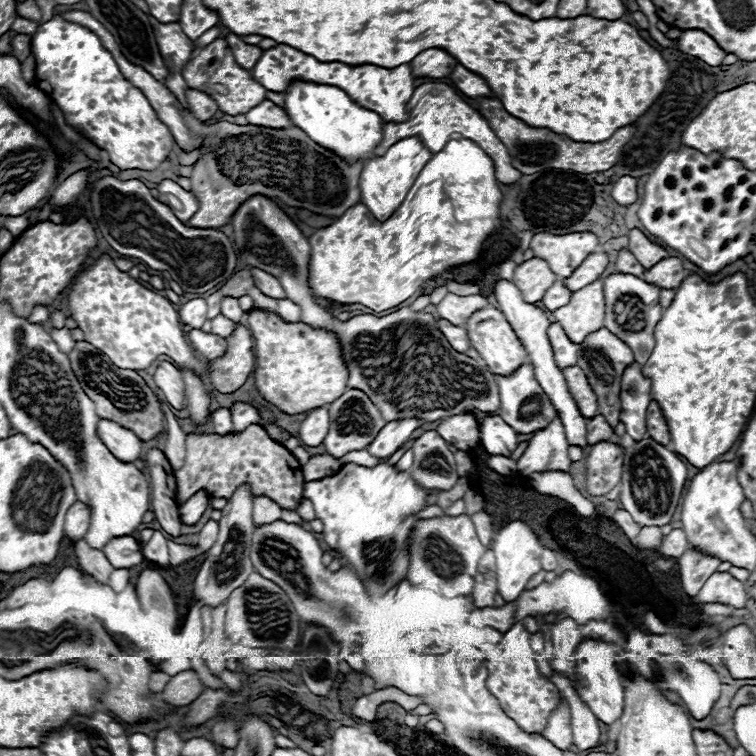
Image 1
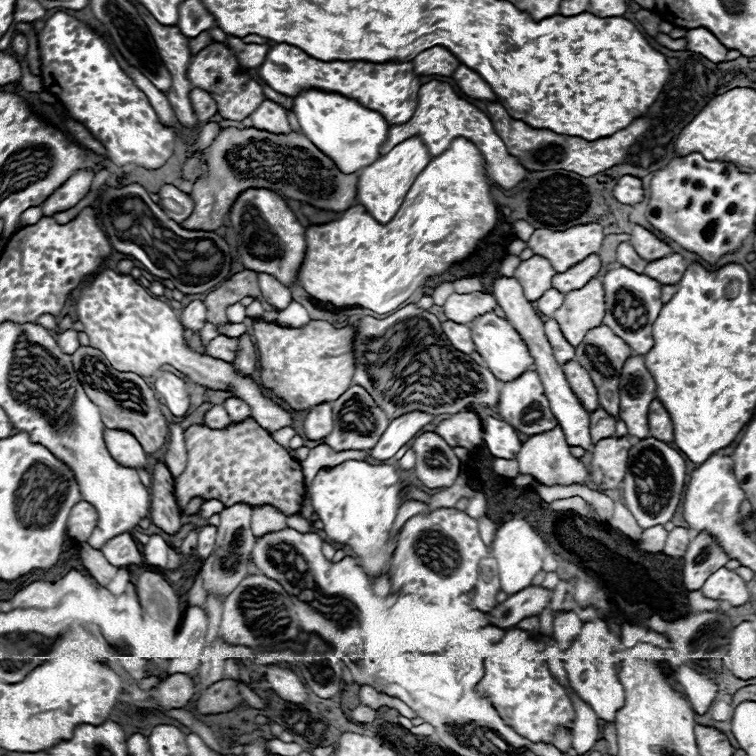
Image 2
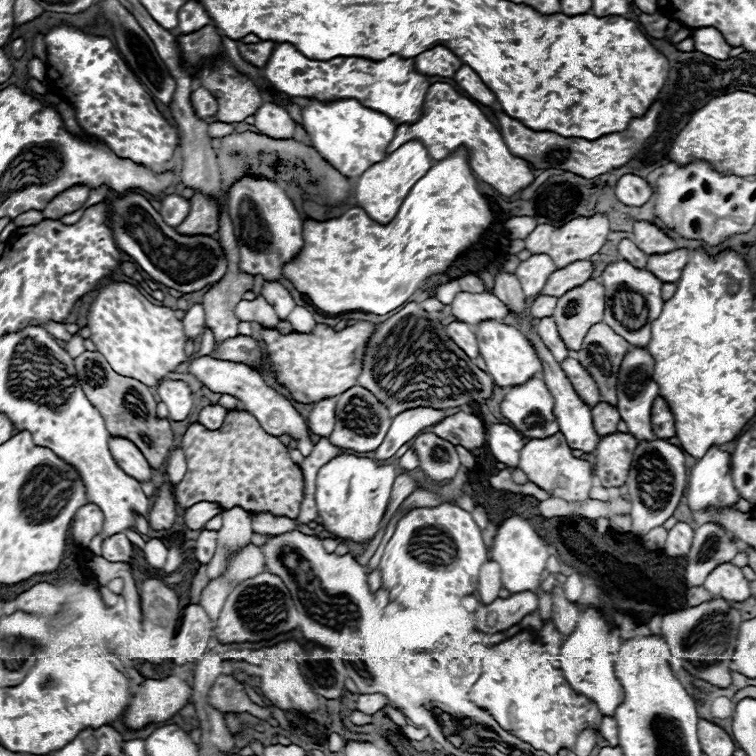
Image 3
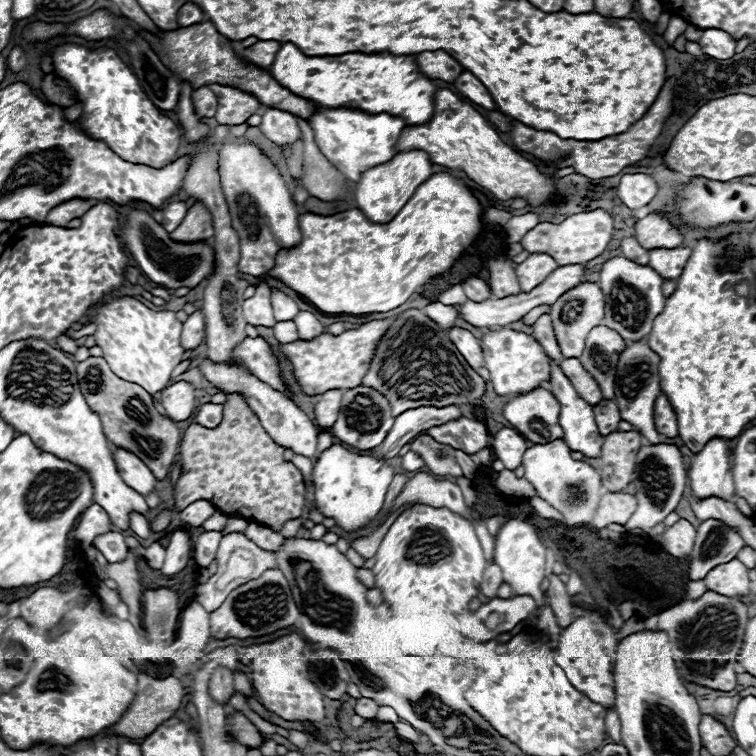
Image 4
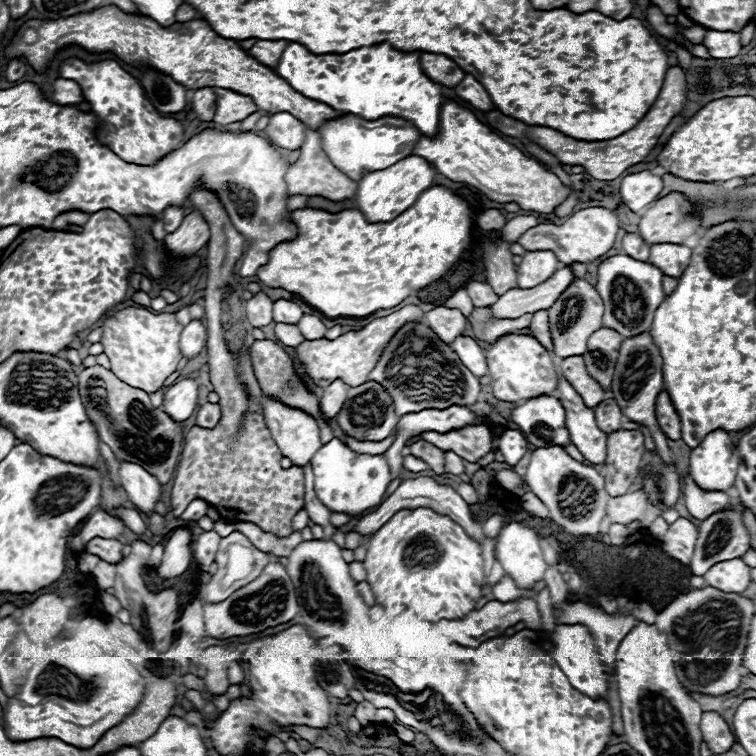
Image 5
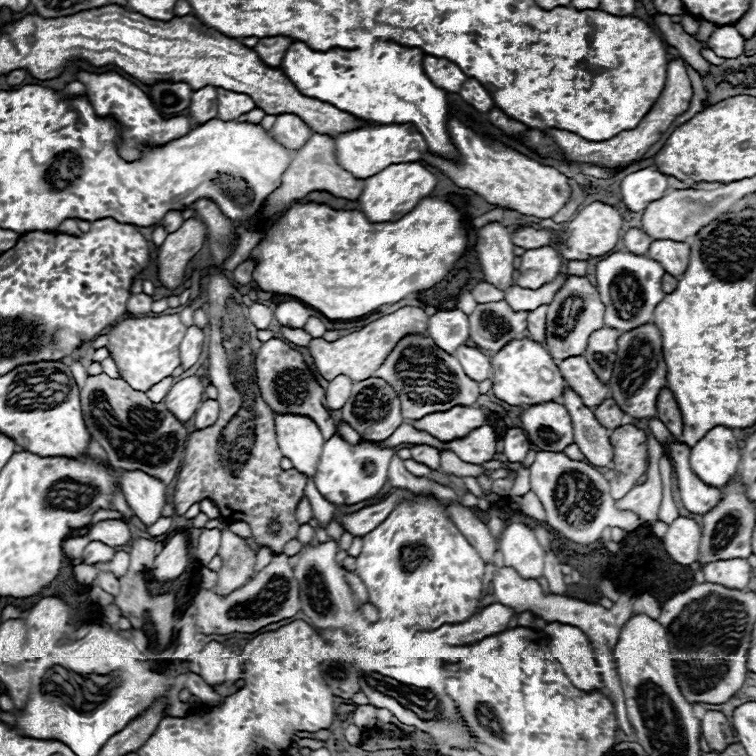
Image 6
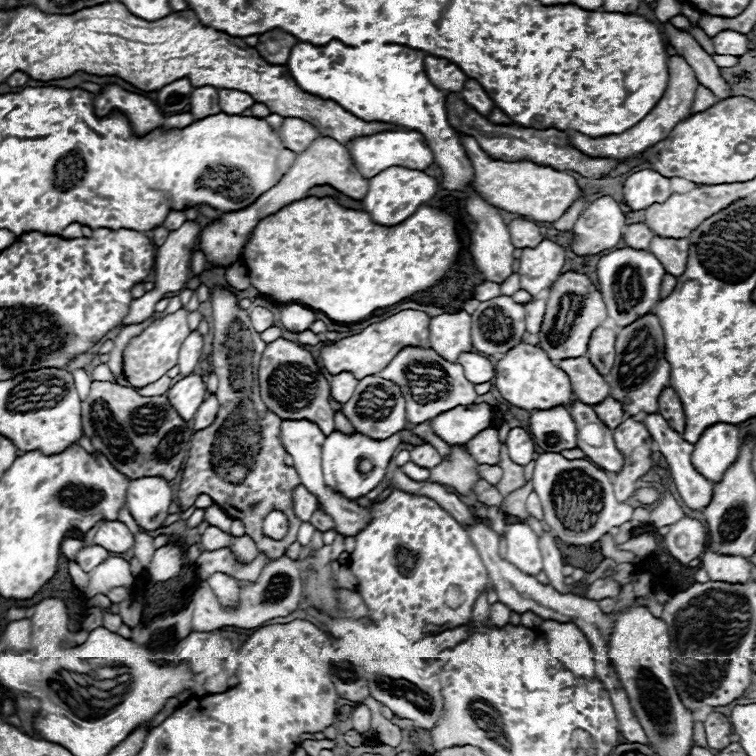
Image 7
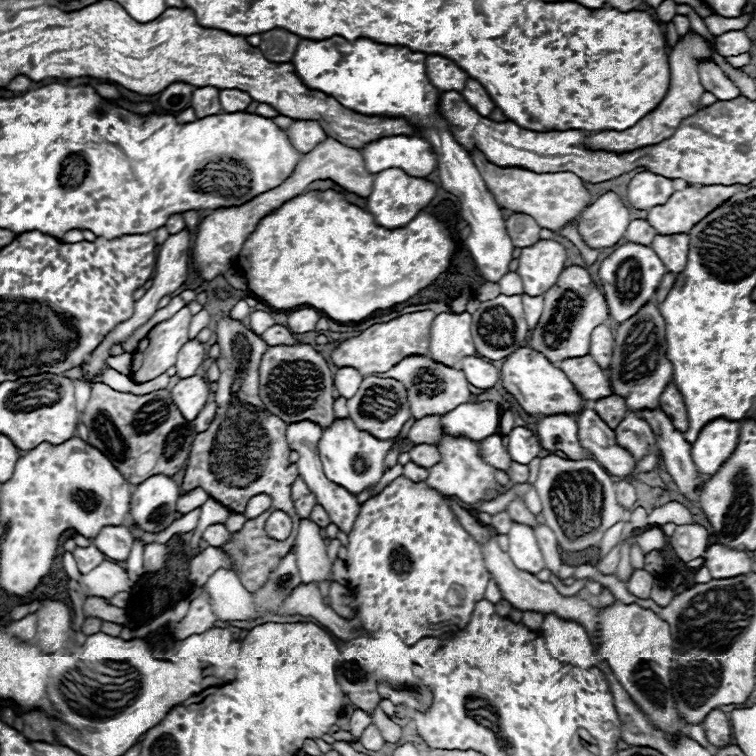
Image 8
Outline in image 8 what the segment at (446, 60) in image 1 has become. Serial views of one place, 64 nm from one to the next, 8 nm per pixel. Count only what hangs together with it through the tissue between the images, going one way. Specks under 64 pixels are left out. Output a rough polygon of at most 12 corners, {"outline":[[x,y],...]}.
{"outline":[[428,56],[426,72],[442,92],[460,92],[468,74],[452,60]]}

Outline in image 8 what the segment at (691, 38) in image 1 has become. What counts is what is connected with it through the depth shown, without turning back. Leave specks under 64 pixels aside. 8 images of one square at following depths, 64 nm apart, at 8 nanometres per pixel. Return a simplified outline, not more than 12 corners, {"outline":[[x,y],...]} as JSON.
{"outline":[[730,30],[716,38],[722,56],[738,56],[750,50],[744,30]]}

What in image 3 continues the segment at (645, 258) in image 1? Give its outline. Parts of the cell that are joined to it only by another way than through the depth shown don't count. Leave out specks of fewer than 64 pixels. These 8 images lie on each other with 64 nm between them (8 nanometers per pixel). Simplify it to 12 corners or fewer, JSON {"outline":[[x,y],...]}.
{"outline":[[646,220],[634,222],[632,240],[648,256],[670,252],[676,242]]}

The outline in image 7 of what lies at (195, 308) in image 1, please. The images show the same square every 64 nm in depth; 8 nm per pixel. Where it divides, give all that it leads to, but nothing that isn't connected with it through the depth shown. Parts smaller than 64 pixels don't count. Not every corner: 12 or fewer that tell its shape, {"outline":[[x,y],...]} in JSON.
{"outline":[[192,332],[178,352],[180,376],[194,372],[204,356],[204,340]]}

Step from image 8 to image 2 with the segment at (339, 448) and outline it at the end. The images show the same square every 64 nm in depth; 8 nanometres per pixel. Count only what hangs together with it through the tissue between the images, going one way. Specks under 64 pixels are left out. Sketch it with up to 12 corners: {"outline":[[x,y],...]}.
{"outline":[[346,460],[310,498],[370,578],[390,568],[400,472]]}

